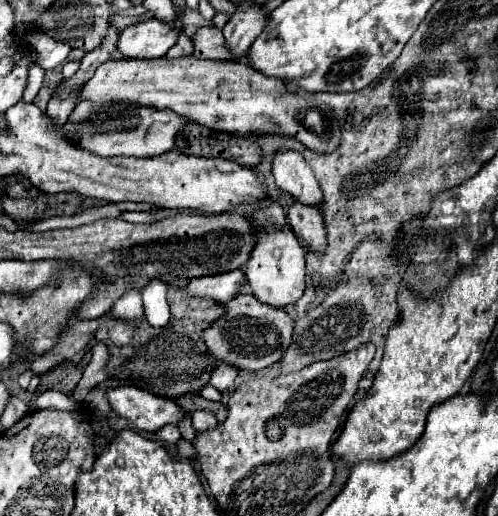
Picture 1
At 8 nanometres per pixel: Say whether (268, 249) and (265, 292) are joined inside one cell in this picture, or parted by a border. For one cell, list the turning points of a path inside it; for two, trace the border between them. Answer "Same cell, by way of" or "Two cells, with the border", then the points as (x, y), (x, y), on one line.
Same cell, by way of (261, 283)

